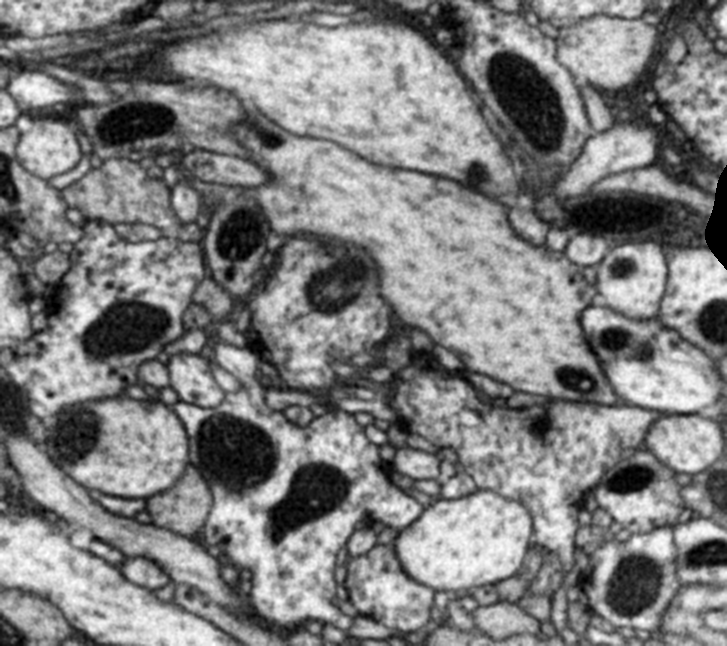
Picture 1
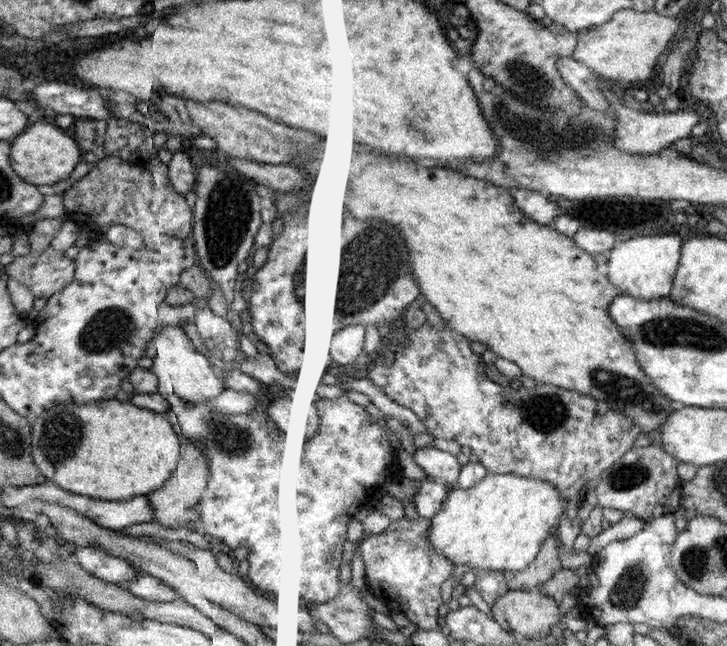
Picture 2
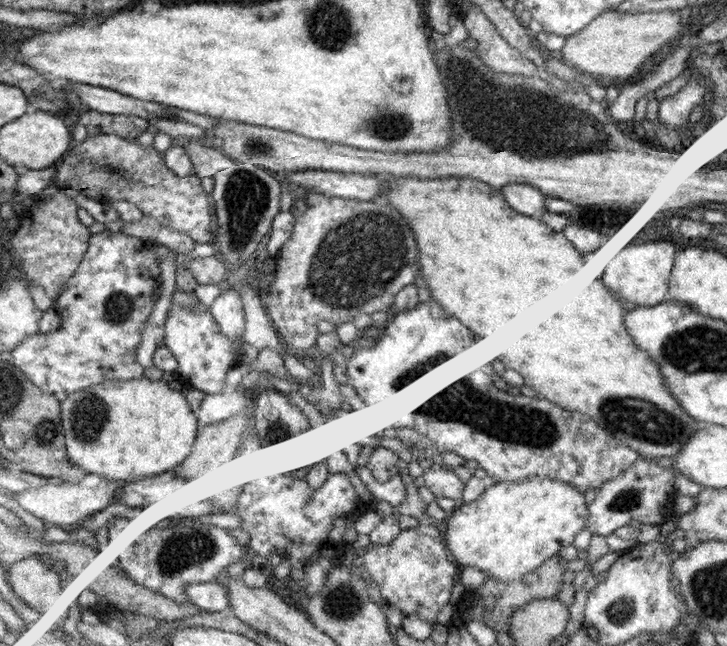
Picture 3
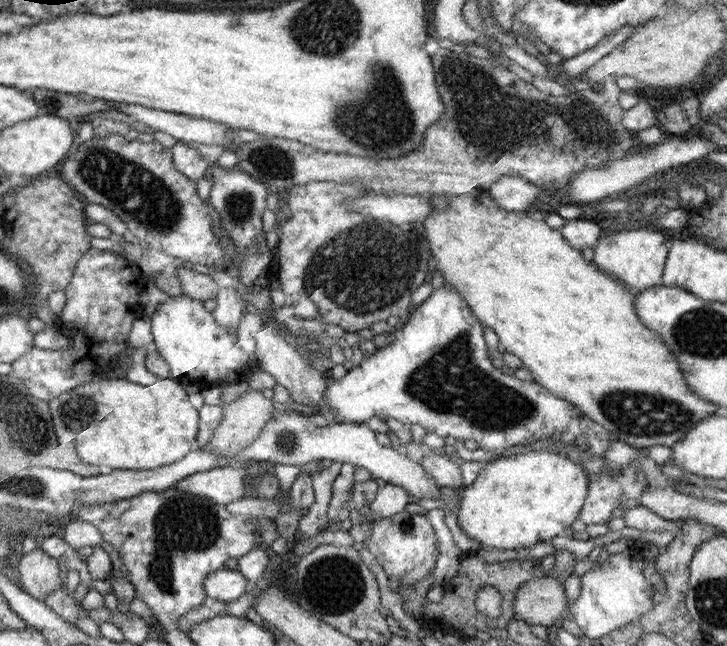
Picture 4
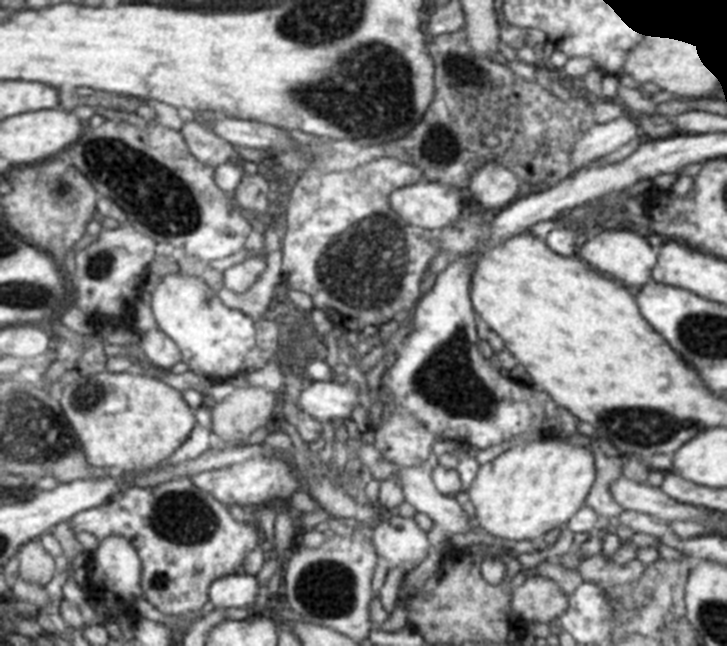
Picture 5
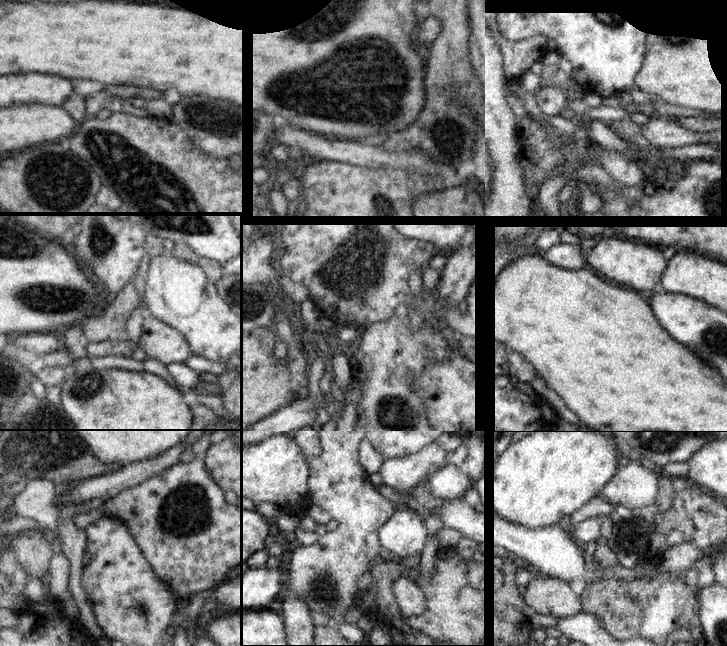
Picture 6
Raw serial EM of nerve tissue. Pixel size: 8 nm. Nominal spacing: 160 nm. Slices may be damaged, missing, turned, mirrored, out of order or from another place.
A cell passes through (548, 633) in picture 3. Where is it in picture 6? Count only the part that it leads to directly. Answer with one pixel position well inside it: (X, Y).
(548, 596)

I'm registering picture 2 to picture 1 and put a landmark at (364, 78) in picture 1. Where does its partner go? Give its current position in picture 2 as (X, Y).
(371, 69)

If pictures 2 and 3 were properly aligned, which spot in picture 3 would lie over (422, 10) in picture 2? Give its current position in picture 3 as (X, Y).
(403, 13)

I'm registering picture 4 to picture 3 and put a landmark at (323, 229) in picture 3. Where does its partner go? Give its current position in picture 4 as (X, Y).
(316, 247)

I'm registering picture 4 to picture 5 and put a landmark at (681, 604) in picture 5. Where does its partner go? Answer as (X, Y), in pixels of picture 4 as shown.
(688, 599)

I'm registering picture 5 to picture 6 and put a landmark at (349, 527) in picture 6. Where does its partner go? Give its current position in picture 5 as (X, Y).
(350, 528)

